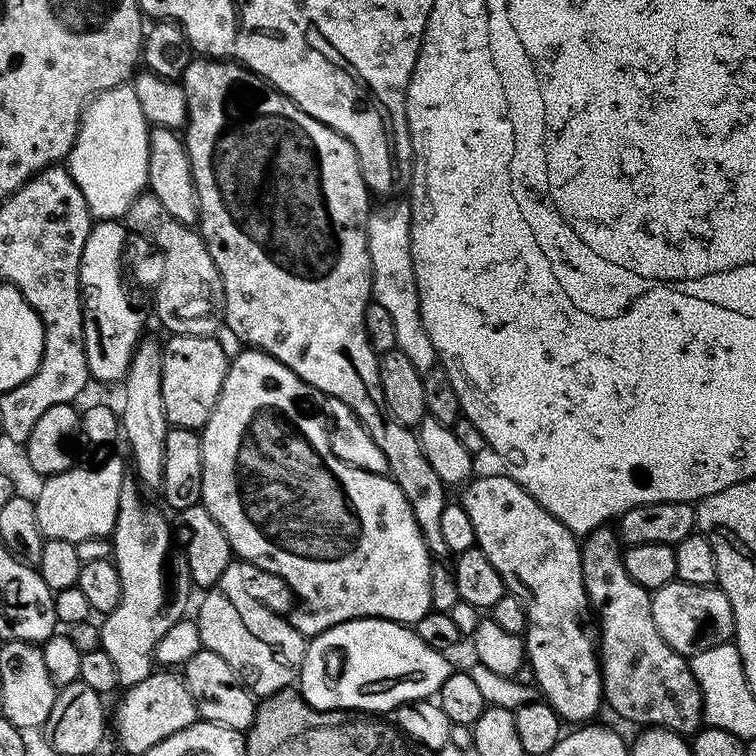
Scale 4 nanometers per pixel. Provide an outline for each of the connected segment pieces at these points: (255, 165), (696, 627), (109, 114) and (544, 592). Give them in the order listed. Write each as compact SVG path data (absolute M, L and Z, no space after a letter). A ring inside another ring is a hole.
M211 58L193 59L192 63L188 65L188 69L184 71L182 83L188 107L188 123L183 129L182 135L188 157L192 163L192 177L198 194L198 206L200 207L198 231L201 238L208 243L210 258L214 258L214 266L218 266L220 271L224 287L224 324L226 328L229 328L244 343L241 345L270 354L278 362L282 362L282 366L294 370L294 374L298 374L298 378L302 378L302 382L306 382L311 388L315 388L325 397L346 402L346 406L350 406L350 410L354 410L354 414L360 419L361 426L368 431L370 438L374 438L378 450L382 450L382 454L386 454L390 479L402 490L402 494L414 514L414 520L418 522L420 532L424 535L429 553L436 558L446 555L448 552L448 540L444 537L444 492L446 492L446 486L434 472L433 466L428 464L417 433L409 425L399 424L389 416L388 409L384 406L378 354L373 350L364 329L364 311L367 310L373 299L372 263L368 249L368 225L370 223L368 200L370 201L370 193L362 178L362 170L354 146L350 146L347 138L338 134L330 126L310 118L310 114L303 112L289 96L284 96L271 84L261 80L255 72L250 72L235 62Z
M673 582L655 589L651 598L652 621L664 640L689 640L698 644L696 646L709 646L733 635L732 607L728 596L719 587Z
M131 83L100 92L88 101L66 167L96 220L127 217L132 203L147 189L149 131Z
M507 474L501 476L480 476L463 485L464 493L460 504L464 507L464 516L472 527L472 536L476 539L475 547L487 560L487 567L499 574L503 587L513 592L518 599L524 600L524 612L534 627L523 633L522 643L527 667L532 667L532 676L540 687L542 700L556 712L561 721L573 720L573 725L580 726L591 721L605 703L604 680L600 676L600 658L598 655L598 636L594 631L590 616L590 601L584 588L582 570L582 544L577 533L571 532L566 525L558 522L536 501L523 486Z

